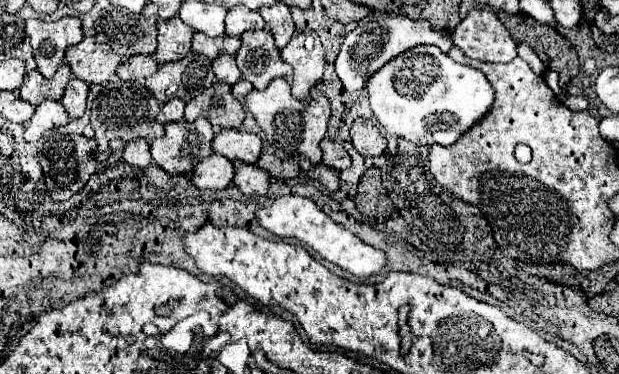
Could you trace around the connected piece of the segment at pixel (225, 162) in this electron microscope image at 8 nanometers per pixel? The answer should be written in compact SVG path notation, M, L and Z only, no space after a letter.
M211 153L195 167L193 185L199 189L225 189L233 179L233 163L223 155Z

